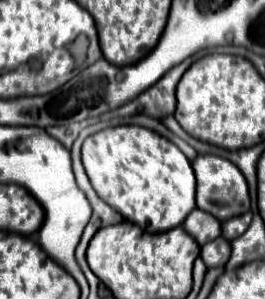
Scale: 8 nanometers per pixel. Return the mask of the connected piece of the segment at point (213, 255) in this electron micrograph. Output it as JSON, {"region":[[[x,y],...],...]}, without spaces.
{"region":[[[221,236],[201,246],[201,258],[203,258],[203,262],[207,264],[207,268],[225,266],[225,262],[229,260],[229,254],[231,254],[229,240],[225,240],[225,238],[221,238]]]}

